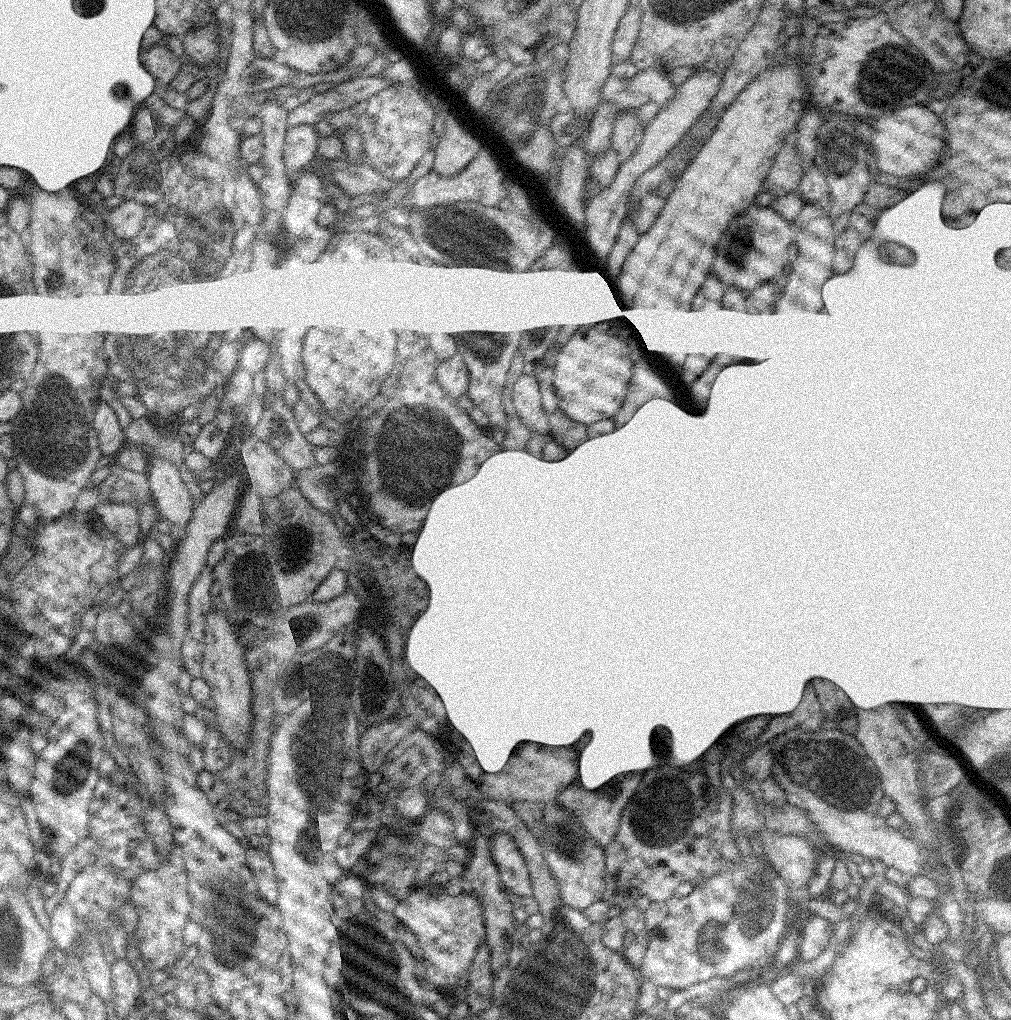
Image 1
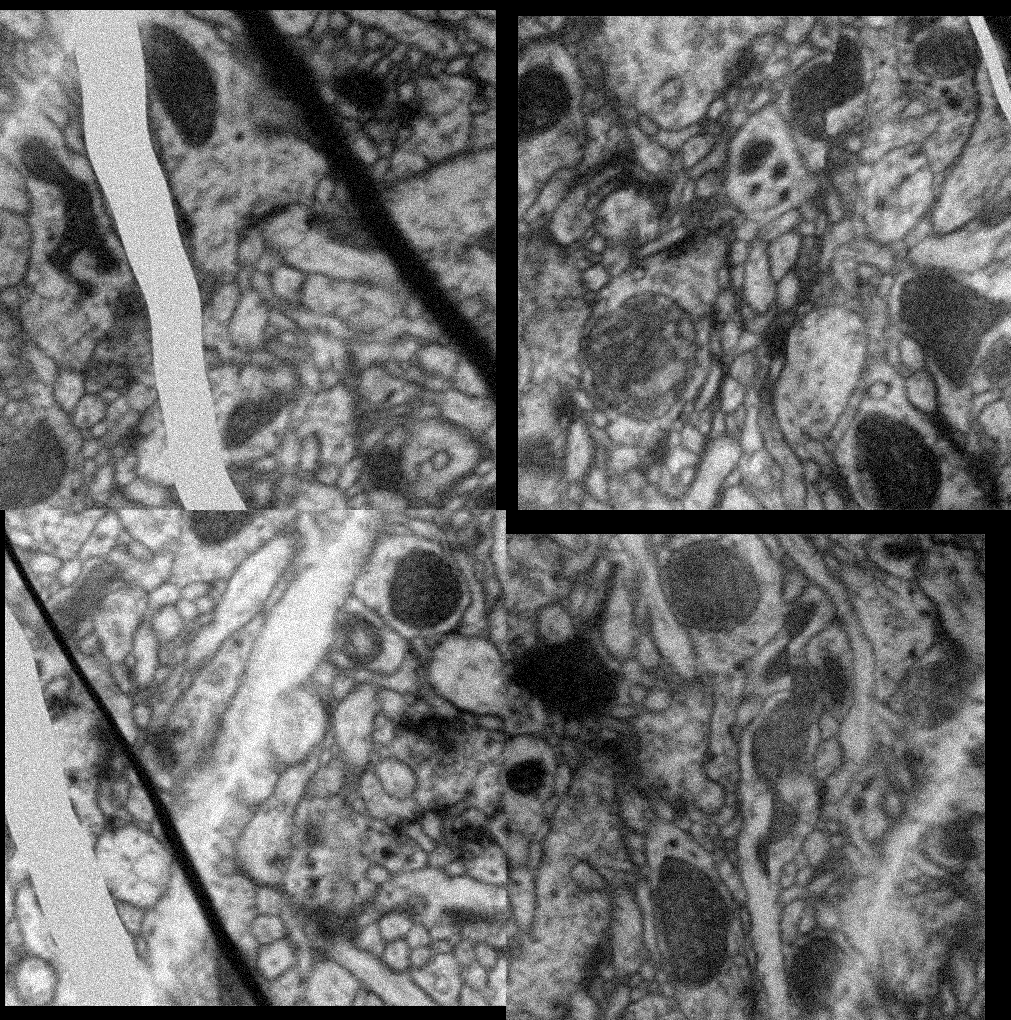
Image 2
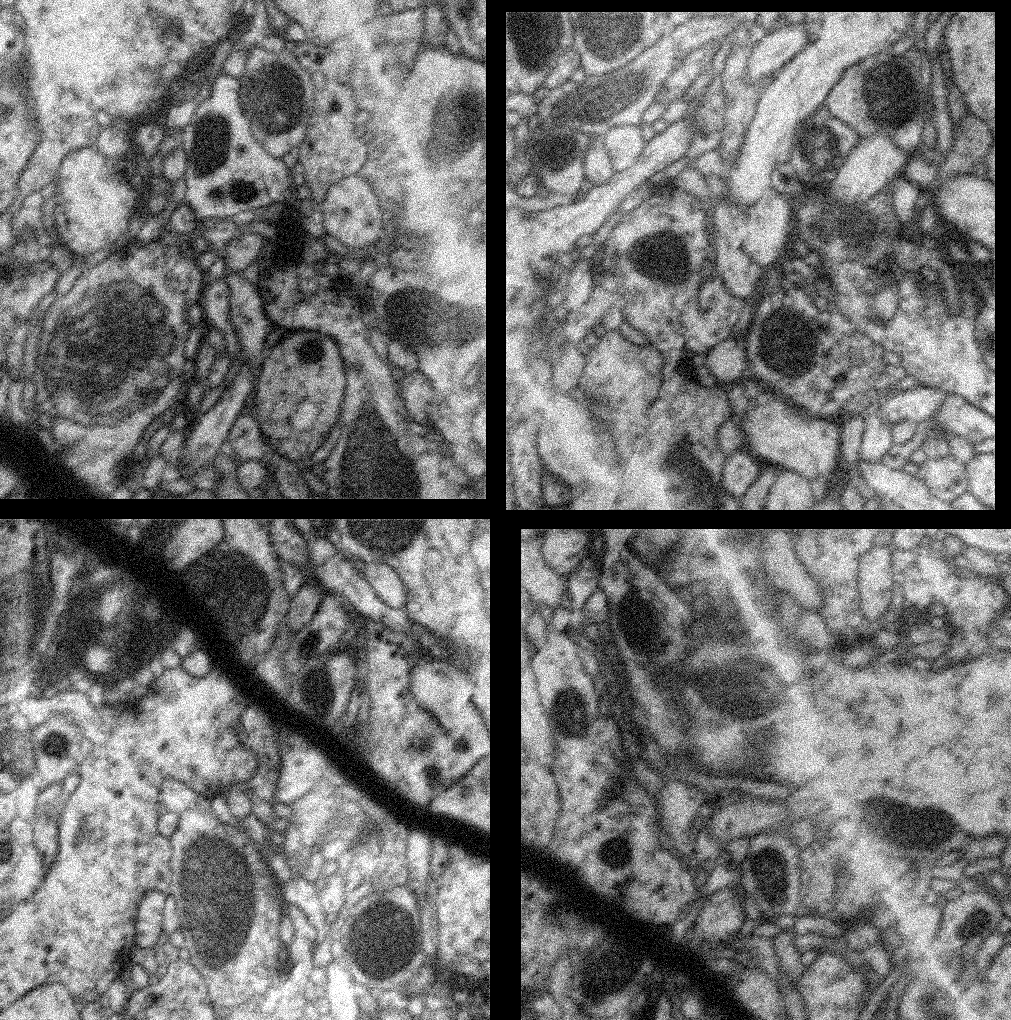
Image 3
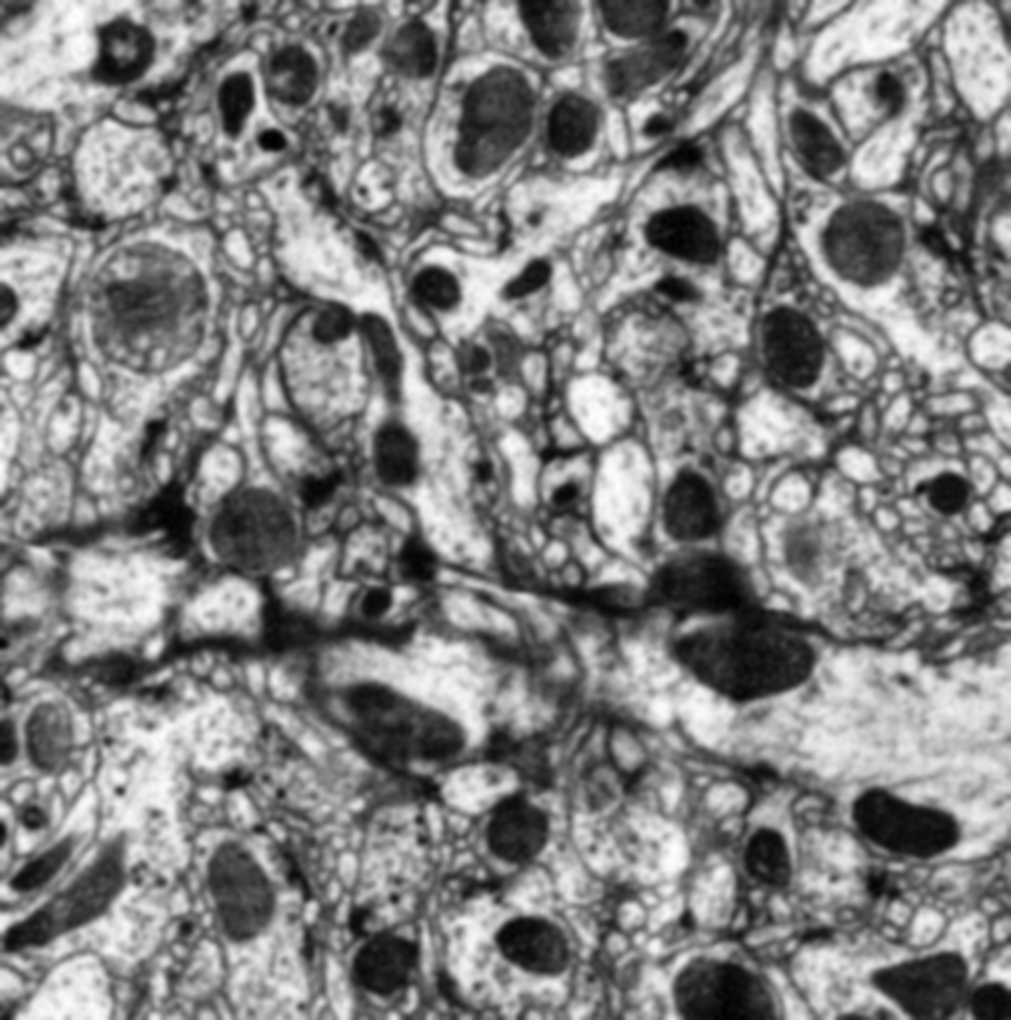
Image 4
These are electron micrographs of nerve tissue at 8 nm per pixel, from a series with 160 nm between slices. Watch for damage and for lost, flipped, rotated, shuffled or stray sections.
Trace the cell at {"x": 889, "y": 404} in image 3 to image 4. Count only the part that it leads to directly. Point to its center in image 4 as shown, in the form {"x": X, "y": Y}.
{"x": 953, "y": 404}

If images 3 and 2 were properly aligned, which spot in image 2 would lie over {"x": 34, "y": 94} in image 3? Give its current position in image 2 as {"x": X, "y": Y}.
{"x": 574, "y": 108}

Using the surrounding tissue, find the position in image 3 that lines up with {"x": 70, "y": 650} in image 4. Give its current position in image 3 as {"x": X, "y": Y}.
{"x": 54, "y": 661}

